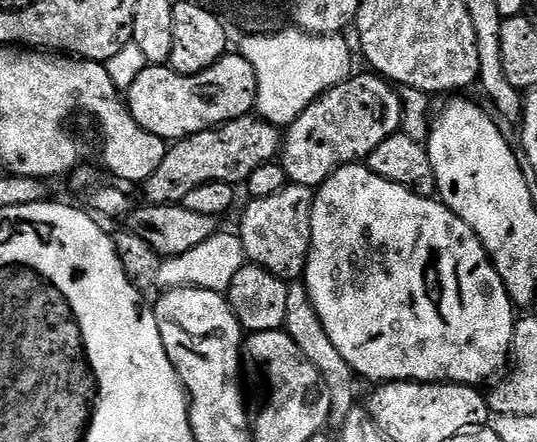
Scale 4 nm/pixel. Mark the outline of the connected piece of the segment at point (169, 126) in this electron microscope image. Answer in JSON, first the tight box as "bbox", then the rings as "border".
{"bbox":[126,52,256,140],"border":[[[239,52],[225,53],[223,58],[201,74],[179,74],[167,64],[149,65],[127,90],[126,101],[128,111],[134,116],[134,120],[138,120],[138,124],[142,124],[142,128],[146,128],[146,132],[165,140],[179,140],[222,126],[230,120],[249,117],[256,110],[256,77],[252,65]]]}

